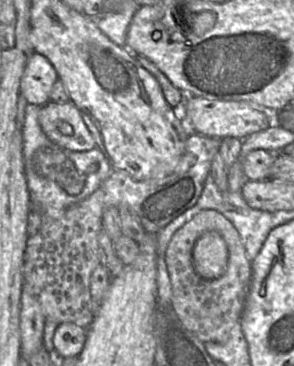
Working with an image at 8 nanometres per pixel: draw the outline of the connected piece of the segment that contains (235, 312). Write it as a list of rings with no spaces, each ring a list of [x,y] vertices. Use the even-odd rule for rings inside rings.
[[[202,210],[172,236],[165,254],[171,282],[172,304],[183,325],[202,342],[224,344],[233,326],[240,321],[251,281],[251,261],[247,258],[238,231],[223,215],[214,210]],[[206,232],[218,232],[228,248],[228,264],[224,274],[212,280],[200,277],[193,264],[193,248]]]

